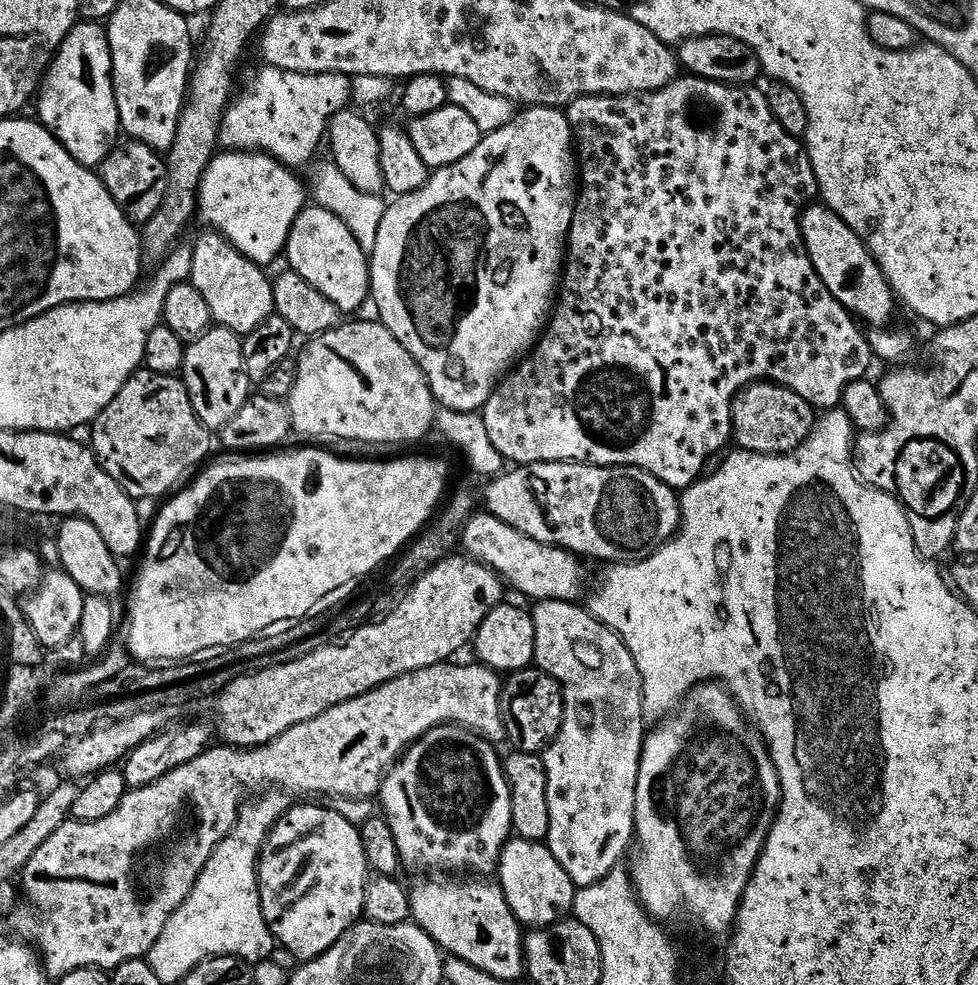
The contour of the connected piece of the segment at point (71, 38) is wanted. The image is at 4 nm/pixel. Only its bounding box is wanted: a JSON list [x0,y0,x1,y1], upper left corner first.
[38,22,122,169]

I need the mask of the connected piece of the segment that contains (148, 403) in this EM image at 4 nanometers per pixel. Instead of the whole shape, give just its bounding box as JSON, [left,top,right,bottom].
[90,370,214,502]

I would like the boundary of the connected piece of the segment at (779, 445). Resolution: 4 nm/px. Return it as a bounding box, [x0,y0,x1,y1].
[732,384,817,456]

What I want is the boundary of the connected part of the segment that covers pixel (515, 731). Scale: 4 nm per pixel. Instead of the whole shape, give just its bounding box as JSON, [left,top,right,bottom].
[500,666,564,753]

